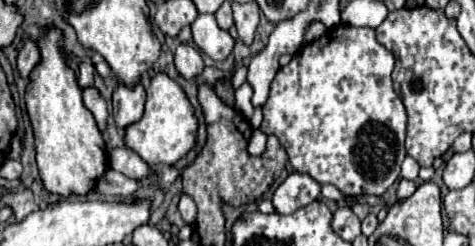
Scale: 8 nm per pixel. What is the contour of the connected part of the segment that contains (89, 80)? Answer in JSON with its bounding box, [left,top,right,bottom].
[79,60,93,86]

